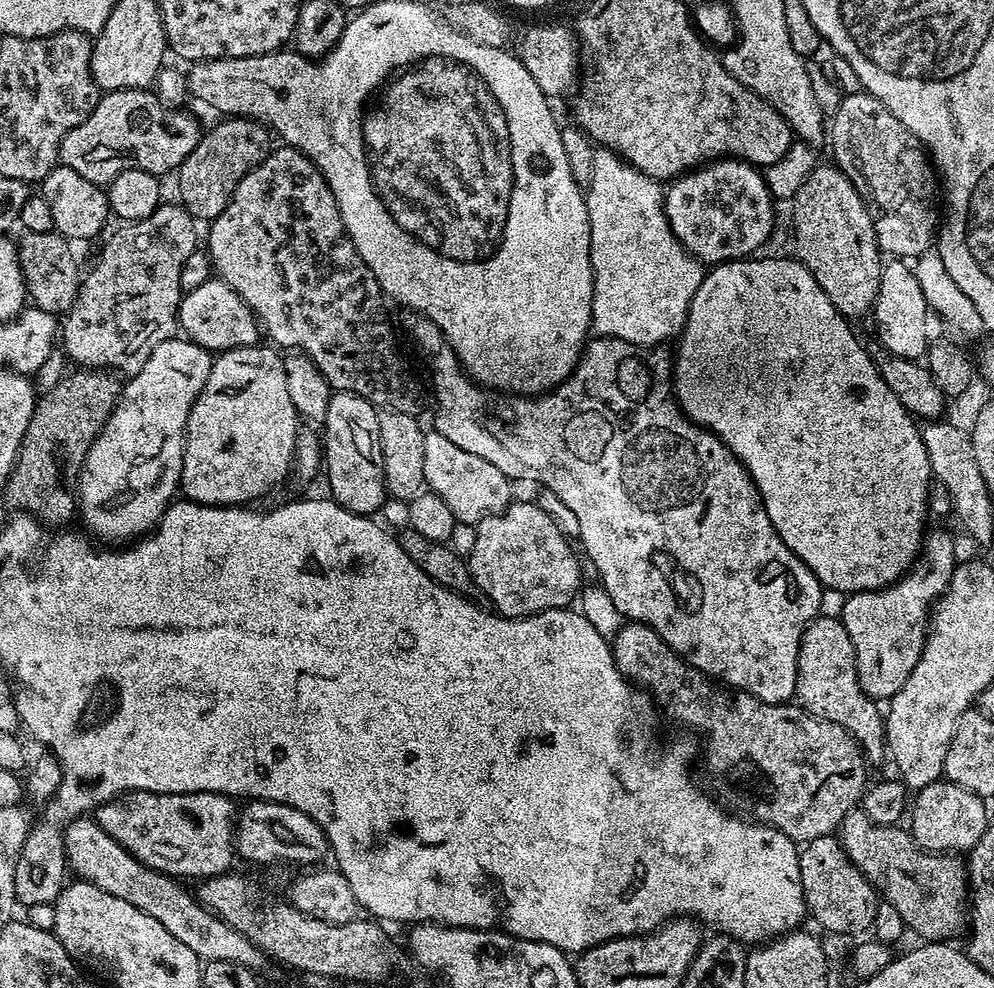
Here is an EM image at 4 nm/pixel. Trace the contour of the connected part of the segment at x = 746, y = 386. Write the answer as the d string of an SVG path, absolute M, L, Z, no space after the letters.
M741 258L739 260L728 260L724 264L717 264L711 270L705 271L702 286L698 286L698 290L694 294L694 298L688 307L688 317L684 323L682 331L679 333L678 341L680 345L676 348L676 376L674 372L674 399L680 405L681 412L693 420L698 425L708 429L709 432L715 434L725 446L736 455L736 459L743 464L744 469L750 474L750 478L756 484L758 494L762 498L762 502L766 506L766 514L770 514L770 522L774 526L774 530L778 530L778 538L782 538L782 542L786 542L786 546L805 564L810 571L820 580L821 585L825 588L833 588L834 590L842 590L846 594L854 592L878 592L881 588L887 588L889 584L896 583L905 572L911 569L916 563L924 543L926 535L926 527L924 523L930 520L928 510L928 485L932 483L934 477L932 475L932 467L930 466L930 458L926 454L926 446L921 429L918 427L917 421L912 413L907 412L902 406L902 402L898 402L898 398L894 398L894 390L890 390L890 386L886 386L886 382L882 382L882 374L878 374L878 370L874 366L872 357L868 354L868 349L858 337L852 333L849 321L834 306L834 302L830 302L830 298L826 298L826 290L822 290L822 286L818 286L818 282L814 278L814 274L810 274L810 270L806 270L806 266L801 264L799 259L792 260L756 260L760 258Z

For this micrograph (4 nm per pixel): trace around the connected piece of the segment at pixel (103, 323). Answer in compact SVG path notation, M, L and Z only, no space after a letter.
M168 202L161 203L159 208L154 210L154 214L150 214L150 218L138 220L135 222L125 223L120 229L109 238L104 244L104 249L100 252L100 257L96 260L96 265L81 279L80 292L76 296L74 306L63 317L62 320L62 336L64 332L64 352L73 360L73 365L79 366L84 370L117 370L121 368L125 372L125 377L131 378L136 375L138 370L142 370L142 366L146 362L146 358L150 358L150 354L154 350L154 346L158 346L162 342L173 339L178 332L178 313L180 311L180 298L182 289L180 286L180 275L182 274L182 266L186 262L186 258L190 253L197 251L196 244L196 228L192 216L179 203Z

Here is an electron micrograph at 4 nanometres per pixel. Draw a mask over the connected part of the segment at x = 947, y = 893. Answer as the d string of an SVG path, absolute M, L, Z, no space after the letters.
M857 806L846 814L838 829L840 845L854 866L858 866L865 878L885 901L888 901L904 919L905 929L917 932L924 942L948 942L966 928L966 897L970 888L966 883L966 864L959 855L926 852L919 848L912 838L911 831L895 824L875 824L866 815L863 807Z

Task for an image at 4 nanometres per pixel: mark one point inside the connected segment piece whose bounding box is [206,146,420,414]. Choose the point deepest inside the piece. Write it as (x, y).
(281, 245)

